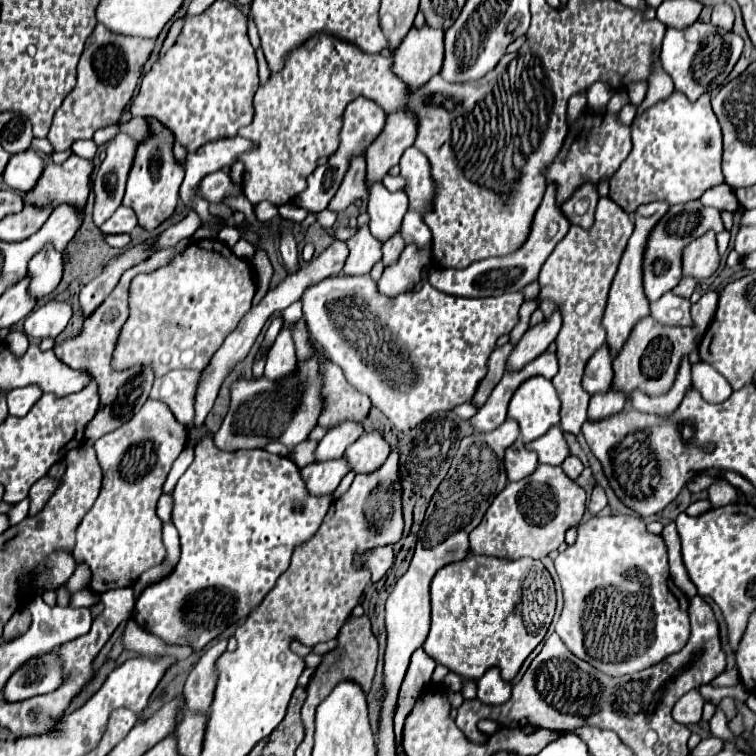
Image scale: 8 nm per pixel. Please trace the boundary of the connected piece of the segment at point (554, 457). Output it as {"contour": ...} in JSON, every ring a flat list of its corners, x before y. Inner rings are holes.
{"contour":[[551,427,545,435,541,435,541,439,525,443,525,447,533,449,539,455,539,463,549,463,549,465,561,465,563,459,569,455,569,447,559,427]]}

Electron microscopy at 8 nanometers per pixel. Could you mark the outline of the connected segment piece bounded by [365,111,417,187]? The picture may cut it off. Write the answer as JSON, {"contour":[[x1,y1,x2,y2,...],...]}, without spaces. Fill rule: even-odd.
{"contour":[[399,111,387,115,385,131,369,145,367,159,367,187,381,181,387,171,399,163,403,151,413,145,417,135,417,121,413,115]]}

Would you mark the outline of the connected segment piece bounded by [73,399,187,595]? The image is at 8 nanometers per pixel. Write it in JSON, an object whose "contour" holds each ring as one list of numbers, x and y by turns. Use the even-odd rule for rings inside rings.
{"contour":[[149,399,131,421,95,443,103,469,103,487,93,509,77,527,77,545,73,549,73,557,85,561,93,571,89,583,93,593,101,595,109,589,129,587,143,571,163,561,163,521,157,517,157,501,163,493,165,475,169,475,169,467,185,445,187,427,177,423,169,407,155,399]]}

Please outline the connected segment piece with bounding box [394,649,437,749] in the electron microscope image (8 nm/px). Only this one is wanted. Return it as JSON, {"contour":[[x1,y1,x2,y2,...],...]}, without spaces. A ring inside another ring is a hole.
{"contour":[[417,649,413,653,413,657,411,657,411,667,407,671,405,683,401,685,401,693,399,693,399,701,397,701,397,708,394,715,396,749,398,749,398,743,402,739,403,721,411,713,411,709,413,709,417,697,421,695,421,691,429,685,435,665,437,663,423,649]]}

